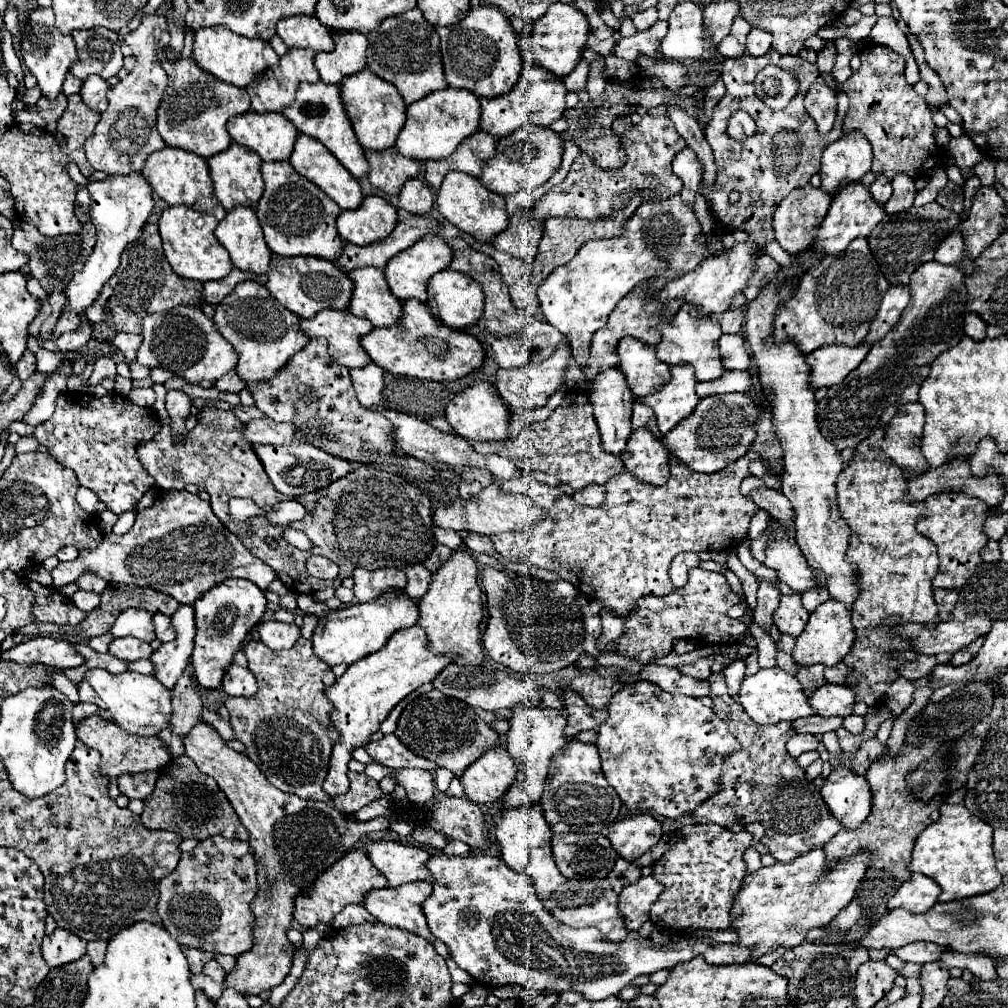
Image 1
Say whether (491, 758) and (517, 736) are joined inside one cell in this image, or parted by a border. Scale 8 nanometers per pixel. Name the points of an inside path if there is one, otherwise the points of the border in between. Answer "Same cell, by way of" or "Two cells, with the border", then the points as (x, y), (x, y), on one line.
Two cells, with the border (503, 797), (518, 776), (516, 761), (514, 761), (514, 758), (505, 747)

